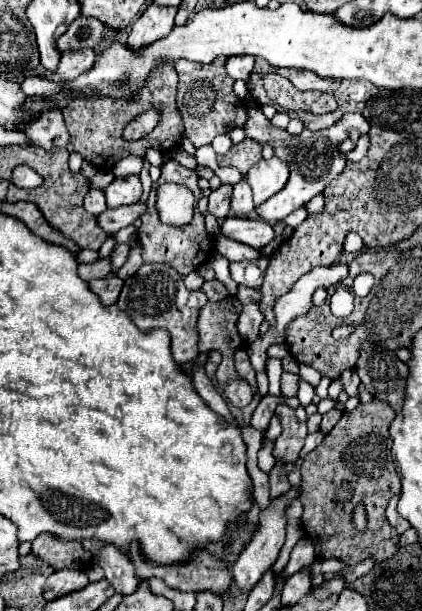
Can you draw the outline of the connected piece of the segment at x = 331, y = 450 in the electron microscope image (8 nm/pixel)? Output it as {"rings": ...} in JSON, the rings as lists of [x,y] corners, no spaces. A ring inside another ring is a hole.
{"rings":[[[375,400],[371,404],[359,404],[351,412],[343,412],[341,420],[333,426],[333,430],[325,436],[325,440],[303,458],[301,464],[301,494],[299,500],[303,504],[303,528],[309,540],[315,546],[315,554],[319,558],[337,558],[345,564],[357,564],[369,556],[375,556],[377,562],[391,558],[397,552],[399,534],[385,518],[385,508],[395,494],[401,494],[399,474],[391,460],[391,436],[389,424],[395,412],[383,400]],[[357,502],[363,502],[367,508],[367,530],[357,532],[351,526],[351,512]]]}

